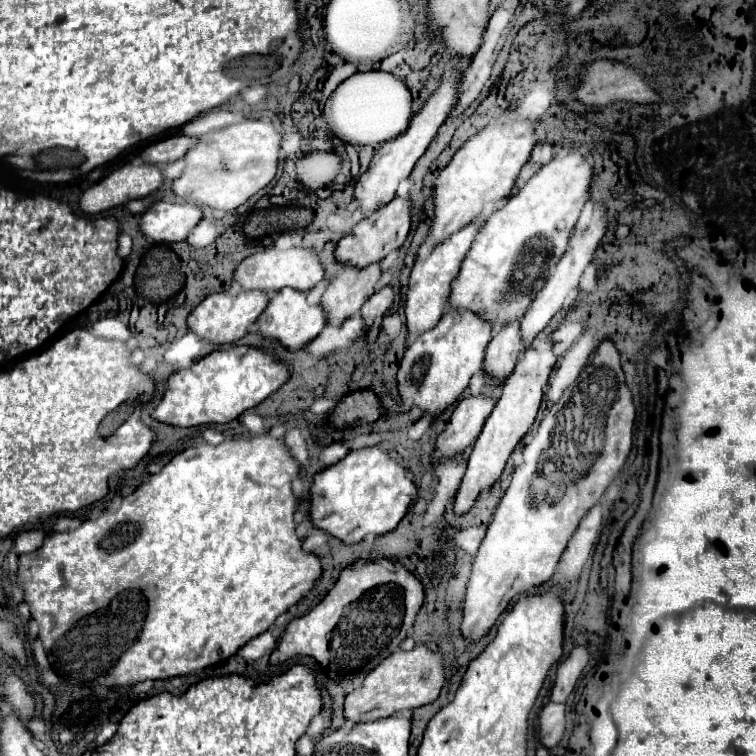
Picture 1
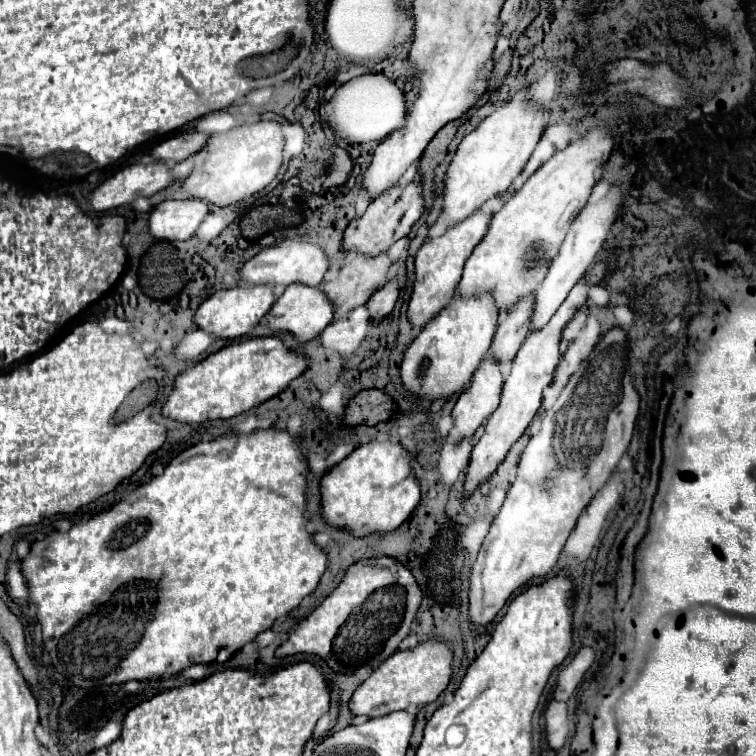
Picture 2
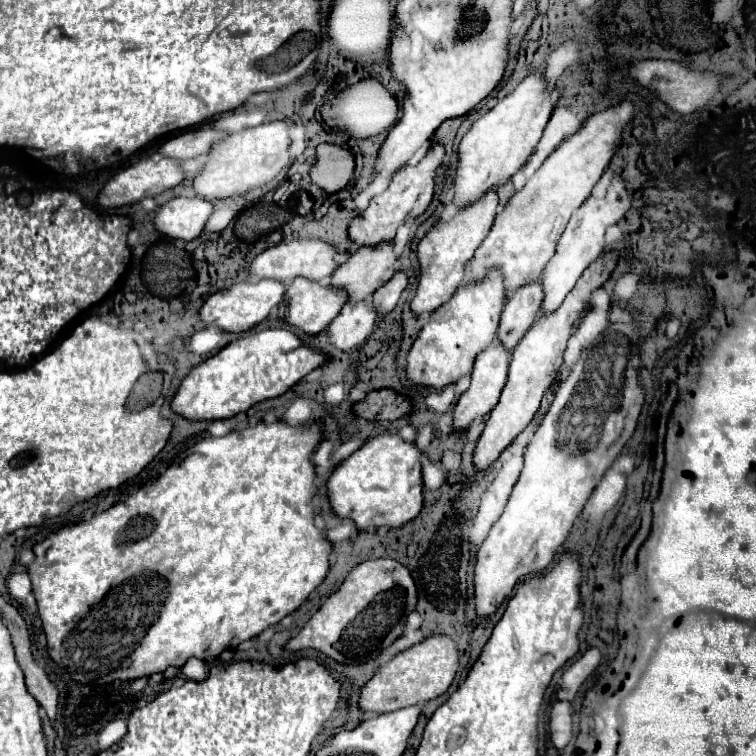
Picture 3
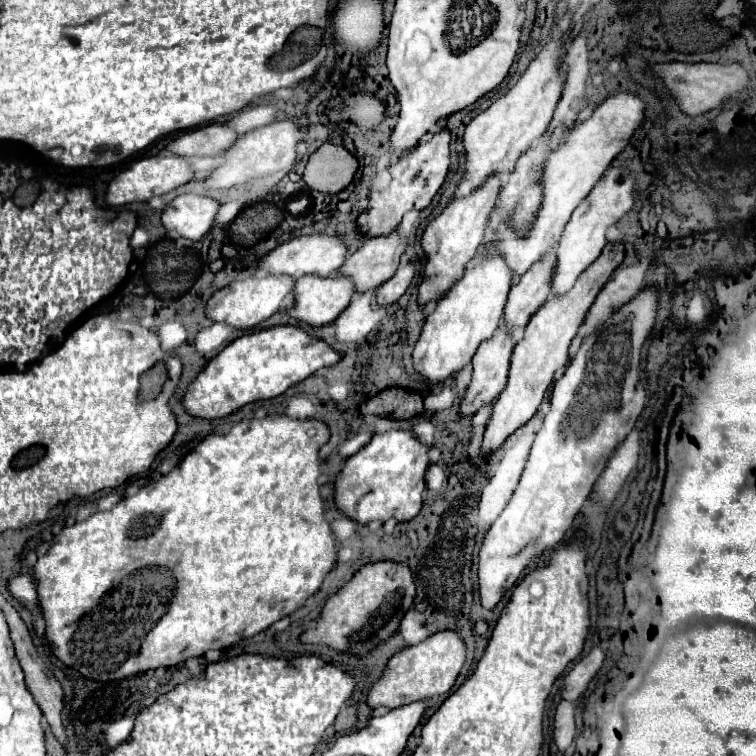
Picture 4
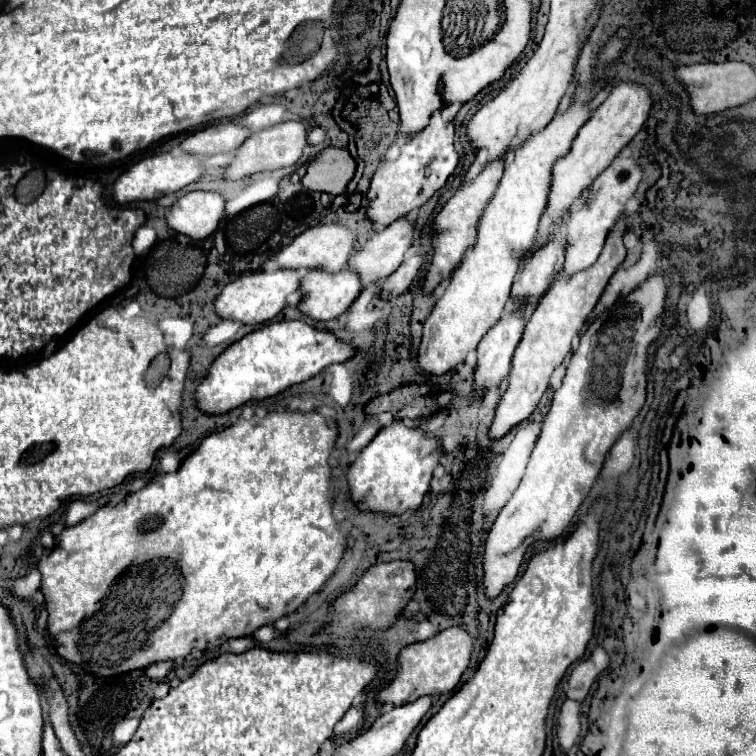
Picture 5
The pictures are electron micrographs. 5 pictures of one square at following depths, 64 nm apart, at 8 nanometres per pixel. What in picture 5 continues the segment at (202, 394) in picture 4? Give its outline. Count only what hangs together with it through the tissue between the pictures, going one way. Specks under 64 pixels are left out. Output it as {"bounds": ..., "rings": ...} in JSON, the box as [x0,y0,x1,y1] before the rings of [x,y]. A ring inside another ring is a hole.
{"bounds":[194,320,354,414],"rings":[[[284,320],[272,322],[254,330],[230,344],[210,366],[208,374],[198,384],[194,398],[196,408],[206,414],[224,414],[230,412],[248,400],[262,400],[276,396],[286,388],[310,380],[322,368],[344,362],[352,358],[354,350],[350,344],[338,342],[332,332],[312,330],[302,320]]]}

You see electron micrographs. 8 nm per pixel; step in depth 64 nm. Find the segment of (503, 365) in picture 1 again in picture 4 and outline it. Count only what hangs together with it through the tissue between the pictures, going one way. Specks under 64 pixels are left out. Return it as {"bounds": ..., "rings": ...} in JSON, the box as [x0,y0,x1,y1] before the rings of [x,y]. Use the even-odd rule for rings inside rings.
{"bounds":[504,250,556,336],"rings":[[[550,250],[540,262],[536,262],[524,276],[516,278],[508,294],[504,308],[504,324],[512,328],[512,336],[518,336],[528,320],[540,310],[548,300],[552,288],[552,270],[556,262],[556,252]]]}

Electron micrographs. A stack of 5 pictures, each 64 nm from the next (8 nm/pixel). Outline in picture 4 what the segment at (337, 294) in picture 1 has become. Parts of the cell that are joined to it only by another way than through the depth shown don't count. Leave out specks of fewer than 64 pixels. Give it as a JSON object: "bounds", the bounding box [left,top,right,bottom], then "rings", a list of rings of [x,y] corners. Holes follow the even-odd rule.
{"bounds":[338,230,404,292],"rings":[[[394,230],[390,236],[368,238],[342,266],[338,274],[356,282],[356,292],[372,292],[394,276],[404,252],[404,244]]]}

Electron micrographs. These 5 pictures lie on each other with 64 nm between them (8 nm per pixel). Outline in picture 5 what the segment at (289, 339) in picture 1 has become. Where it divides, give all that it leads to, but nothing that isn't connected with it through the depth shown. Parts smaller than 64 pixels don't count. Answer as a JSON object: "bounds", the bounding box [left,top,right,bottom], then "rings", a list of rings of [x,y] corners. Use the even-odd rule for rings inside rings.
{"bounds":[298,268,362,322],"rings":[[[350,268],[336,274],[308,270],[300,282],[302,300],[298,310],[316,322],[332,320],[344,314],[362,290],[358,274]]]}

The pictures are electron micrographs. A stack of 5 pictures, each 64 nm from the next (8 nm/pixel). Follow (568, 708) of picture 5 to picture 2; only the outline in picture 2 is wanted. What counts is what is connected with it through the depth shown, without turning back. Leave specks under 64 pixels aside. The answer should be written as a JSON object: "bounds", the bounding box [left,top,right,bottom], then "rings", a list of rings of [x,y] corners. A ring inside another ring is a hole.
{"bounds":[544,700,568,750],"rings":[[[552,700],[544,712],[546,720],[546,740],[552,750],[562,748],[566,736],[568,736],[568,712],[566,702]]]}

